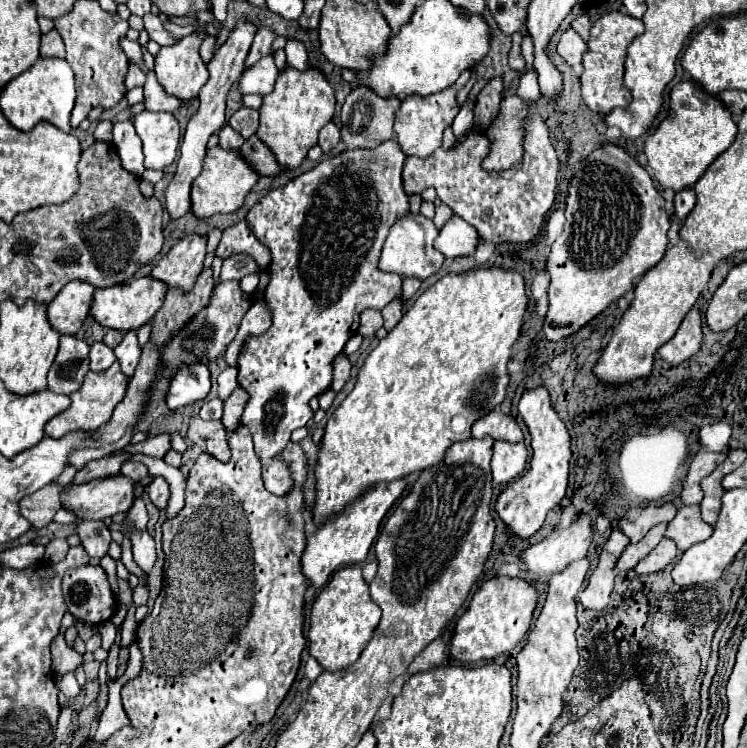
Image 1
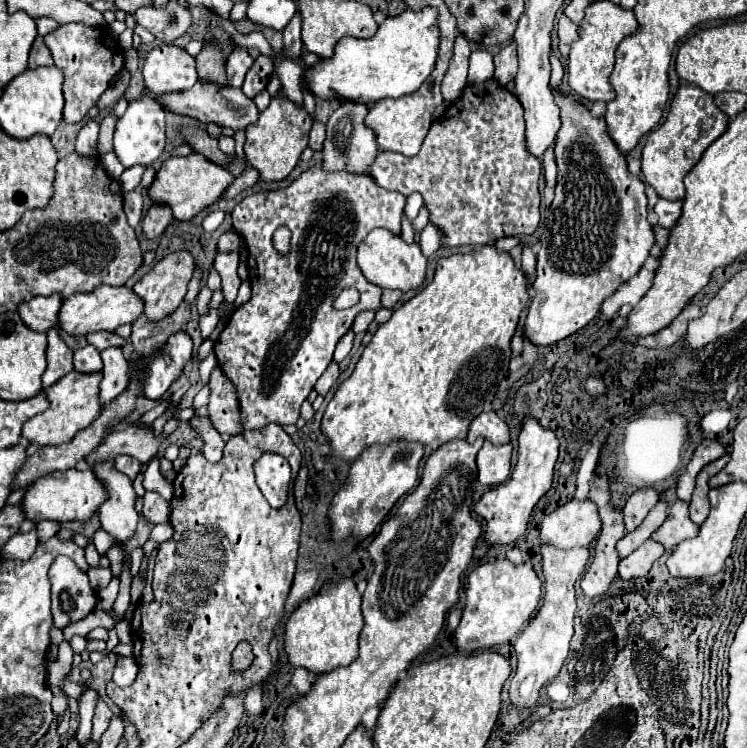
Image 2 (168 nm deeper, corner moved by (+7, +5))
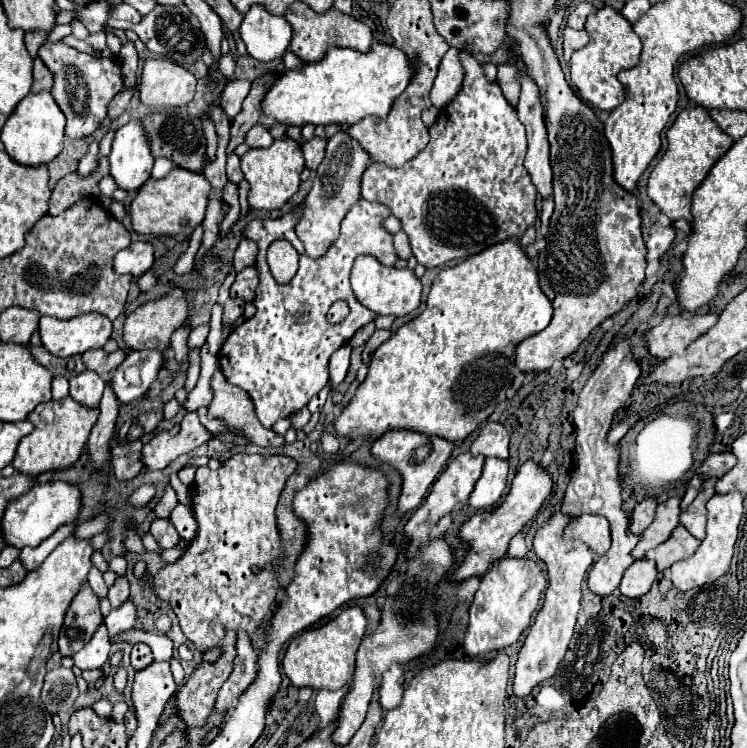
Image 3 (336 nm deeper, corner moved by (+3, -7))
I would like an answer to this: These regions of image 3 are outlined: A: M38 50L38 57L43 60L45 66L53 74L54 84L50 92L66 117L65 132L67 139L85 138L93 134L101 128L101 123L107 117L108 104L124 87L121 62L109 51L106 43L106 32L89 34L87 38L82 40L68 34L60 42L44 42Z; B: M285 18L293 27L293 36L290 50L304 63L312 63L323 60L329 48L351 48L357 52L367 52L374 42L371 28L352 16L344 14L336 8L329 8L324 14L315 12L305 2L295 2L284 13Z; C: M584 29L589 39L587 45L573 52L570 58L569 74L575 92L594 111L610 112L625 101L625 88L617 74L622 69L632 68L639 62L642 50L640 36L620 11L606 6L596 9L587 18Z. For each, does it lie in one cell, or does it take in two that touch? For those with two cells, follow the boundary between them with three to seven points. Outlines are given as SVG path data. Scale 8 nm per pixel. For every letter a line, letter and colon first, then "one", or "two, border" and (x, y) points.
A: two, border (60, 41), (81, 51), (99, 56), (112, 56)
B: one
C: one

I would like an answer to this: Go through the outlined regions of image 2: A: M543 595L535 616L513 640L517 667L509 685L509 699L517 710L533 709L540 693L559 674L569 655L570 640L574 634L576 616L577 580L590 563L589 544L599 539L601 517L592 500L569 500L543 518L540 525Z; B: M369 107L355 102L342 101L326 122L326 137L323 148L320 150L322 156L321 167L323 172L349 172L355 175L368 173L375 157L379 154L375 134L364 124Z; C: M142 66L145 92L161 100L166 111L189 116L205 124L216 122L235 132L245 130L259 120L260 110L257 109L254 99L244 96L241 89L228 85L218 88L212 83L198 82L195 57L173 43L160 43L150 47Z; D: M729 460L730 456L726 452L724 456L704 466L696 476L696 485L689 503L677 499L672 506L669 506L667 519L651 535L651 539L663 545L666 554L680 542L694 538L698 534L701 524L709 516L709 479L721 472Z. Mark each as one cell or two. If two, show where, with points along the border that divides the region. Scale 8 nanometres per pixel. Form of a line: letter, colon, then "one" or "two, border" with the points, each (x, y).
A: two, border (542, 545), (544, 543), (551, 544), (561, 550), (568, 550), (576, 546), (587, 547)
B: one
C: two, border (197, 80), (188, 89), (165, 93), (157, 98)
D: two, border (689, 503), (688, 516), (699, 527)

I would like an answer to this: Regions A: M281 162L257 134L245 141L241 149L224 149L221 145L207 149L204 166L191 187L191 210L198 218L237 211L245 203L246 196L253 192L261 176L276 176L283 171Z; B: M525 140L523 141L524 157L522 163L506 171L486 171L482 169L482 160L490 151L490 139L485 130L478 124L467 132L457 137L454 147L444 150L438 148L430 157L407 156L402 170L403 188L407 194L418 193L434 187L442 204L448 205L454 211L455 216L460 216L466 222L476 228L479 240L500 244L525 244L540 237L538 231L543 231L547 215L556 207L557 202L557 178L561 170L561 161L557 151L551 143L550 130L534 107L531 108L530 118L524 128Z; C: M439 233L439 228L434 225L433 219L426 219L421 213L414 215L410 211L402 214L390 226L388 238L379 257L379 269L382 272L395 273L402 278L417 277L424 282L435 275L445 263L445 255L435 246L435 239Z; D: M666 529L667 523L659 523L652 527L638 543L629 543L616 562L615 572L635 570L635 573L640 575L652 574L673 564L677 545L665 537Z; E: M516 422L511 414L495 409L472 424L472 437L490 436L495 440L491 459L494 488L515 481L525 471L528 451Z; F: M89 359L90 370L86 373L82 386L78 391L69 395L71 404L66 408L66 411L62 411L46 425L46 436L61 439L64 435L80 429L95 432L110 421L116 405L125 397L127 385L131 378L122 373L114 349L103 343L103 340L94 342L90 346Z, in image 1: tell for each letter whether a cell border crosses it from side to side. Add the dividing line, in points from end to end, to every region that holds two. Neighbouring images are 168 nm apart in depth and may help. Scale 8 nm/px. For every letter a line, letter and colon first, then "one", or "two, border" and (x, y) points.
A: two, border (241, 149), (241, 154), (245, 160), (261, 175)
B: one
C: one
D: two, border (664, 535), (635, 565), (635, 569)
E: two, border (495, 440), (509, 441), (522, 442)
F: two, border (117, 360), (104, 370), (90, 370)

